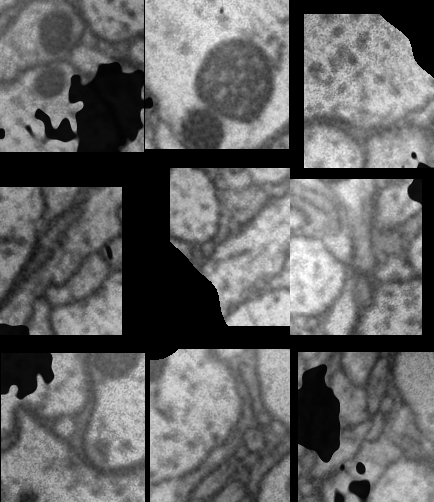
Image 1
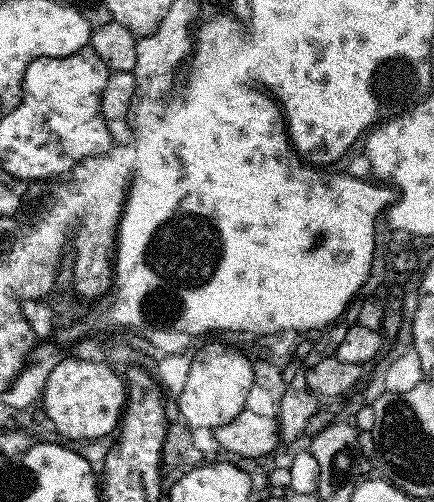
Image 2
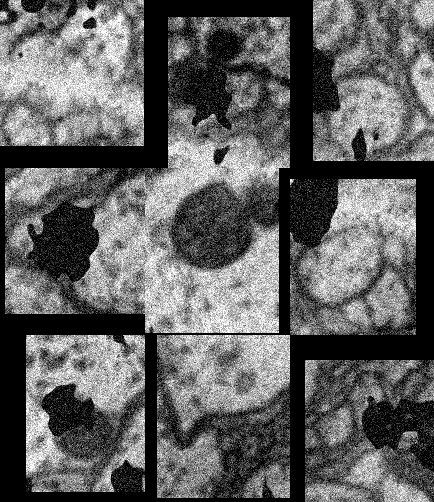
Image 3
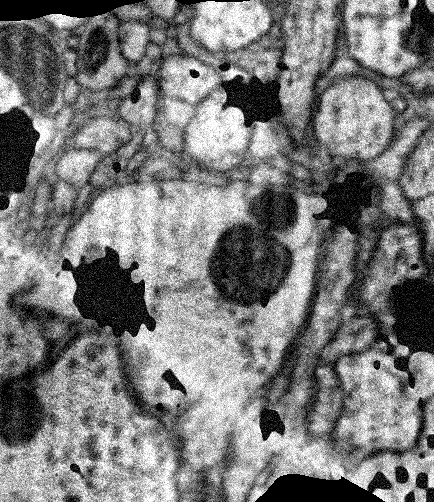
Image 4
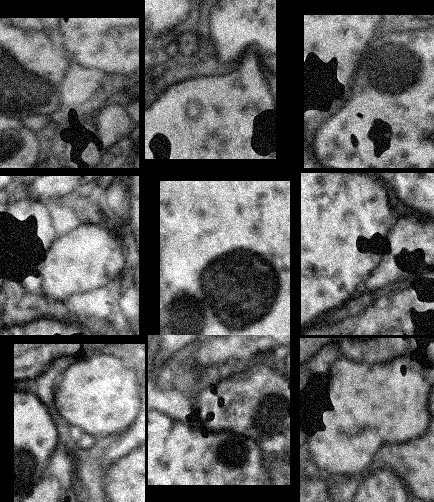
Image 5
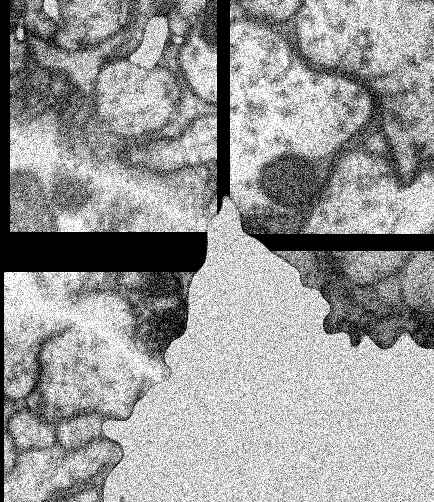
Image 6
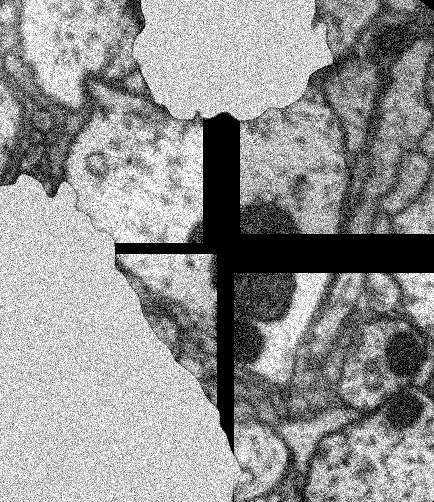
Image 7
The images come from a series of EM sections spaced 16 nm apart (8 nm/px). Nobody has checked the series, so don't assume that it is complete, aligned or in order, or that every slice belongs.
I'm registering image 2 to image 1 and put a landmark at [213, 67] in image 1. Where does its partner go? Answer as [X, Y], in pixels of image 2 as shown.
[208, 262]

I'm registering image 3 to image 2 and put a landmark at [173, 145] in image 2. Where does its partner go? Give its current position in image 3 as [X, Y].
[123, 203]

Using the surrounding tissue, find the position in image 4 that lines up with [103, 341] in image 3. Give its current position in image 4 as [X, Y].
[109, 397]

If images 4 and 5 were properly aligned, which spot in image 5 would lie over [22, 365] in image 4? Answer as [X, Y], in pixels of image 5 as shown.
[343, 76]

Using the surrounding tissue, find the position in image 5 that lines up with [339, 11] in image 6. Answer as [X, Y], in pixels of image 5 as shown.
[347, 230]

